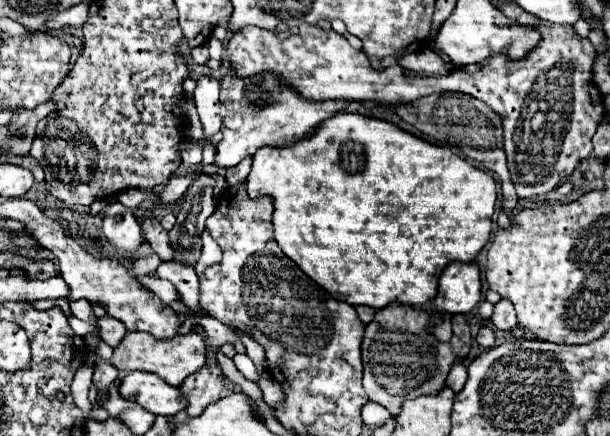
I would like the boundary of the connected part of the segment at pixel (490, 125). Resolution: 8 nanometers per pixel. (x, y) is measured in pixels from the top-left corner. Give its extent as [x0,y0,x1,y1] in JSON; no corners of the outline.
[397,92,517,224]

